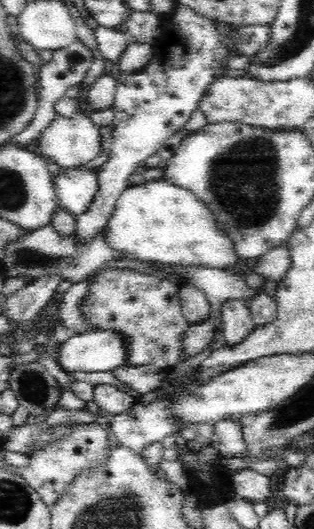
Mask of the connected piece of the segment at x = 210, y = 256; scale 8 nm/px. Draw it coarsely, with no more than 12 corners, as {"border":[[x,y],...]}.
{"border":[[167,180],[125,189],[104,227],[139,262],[224,270],[211,211]]}

